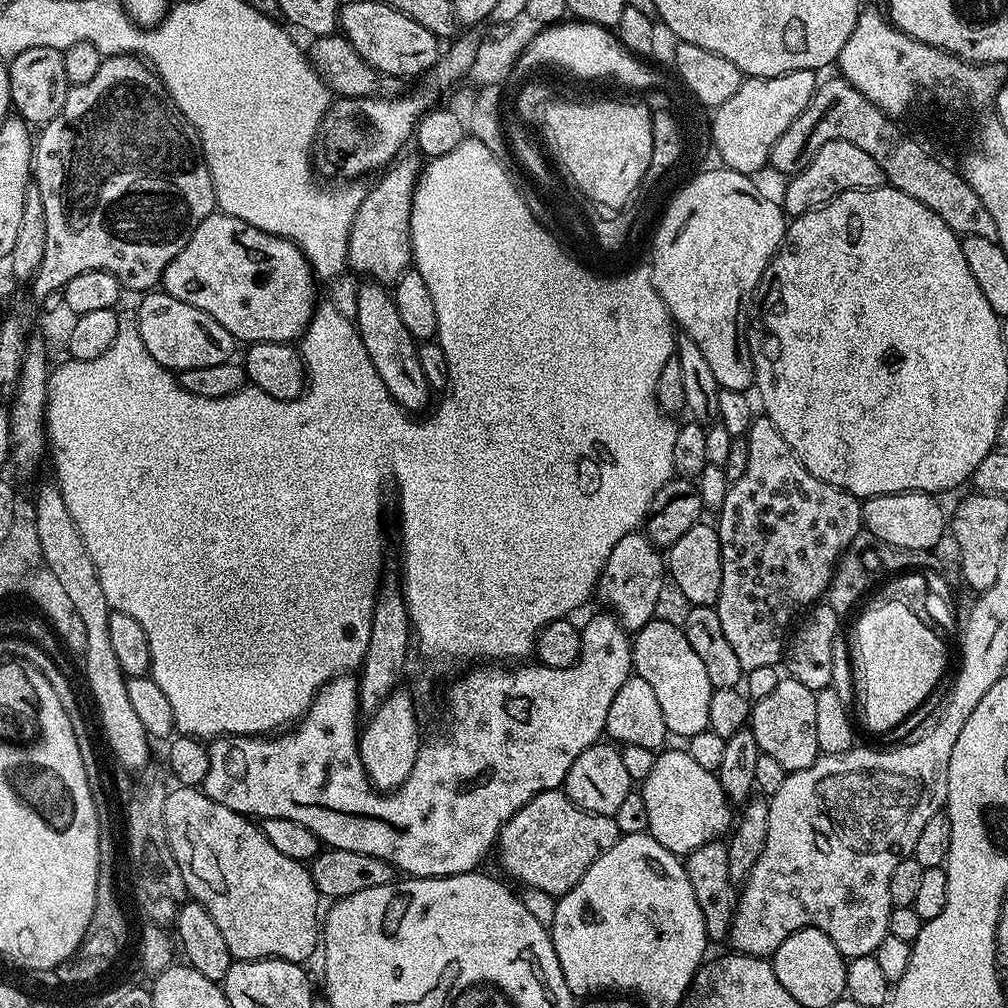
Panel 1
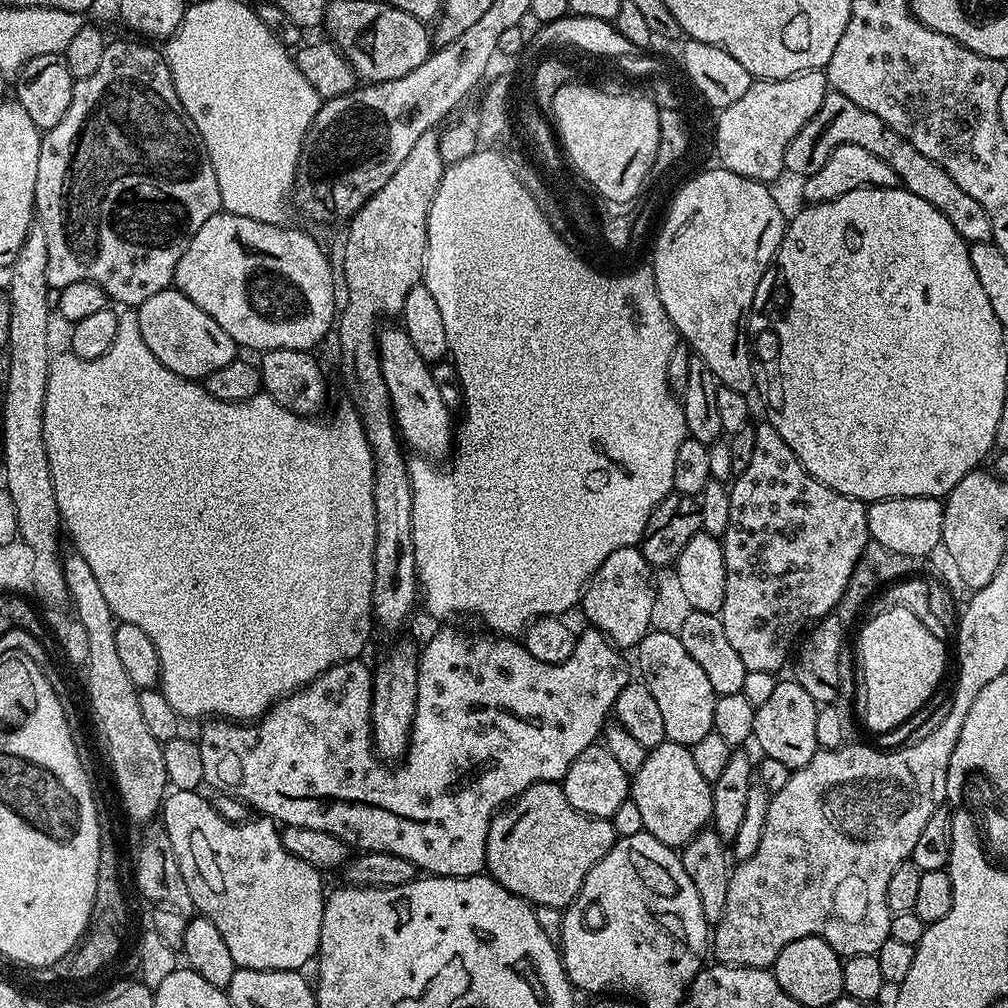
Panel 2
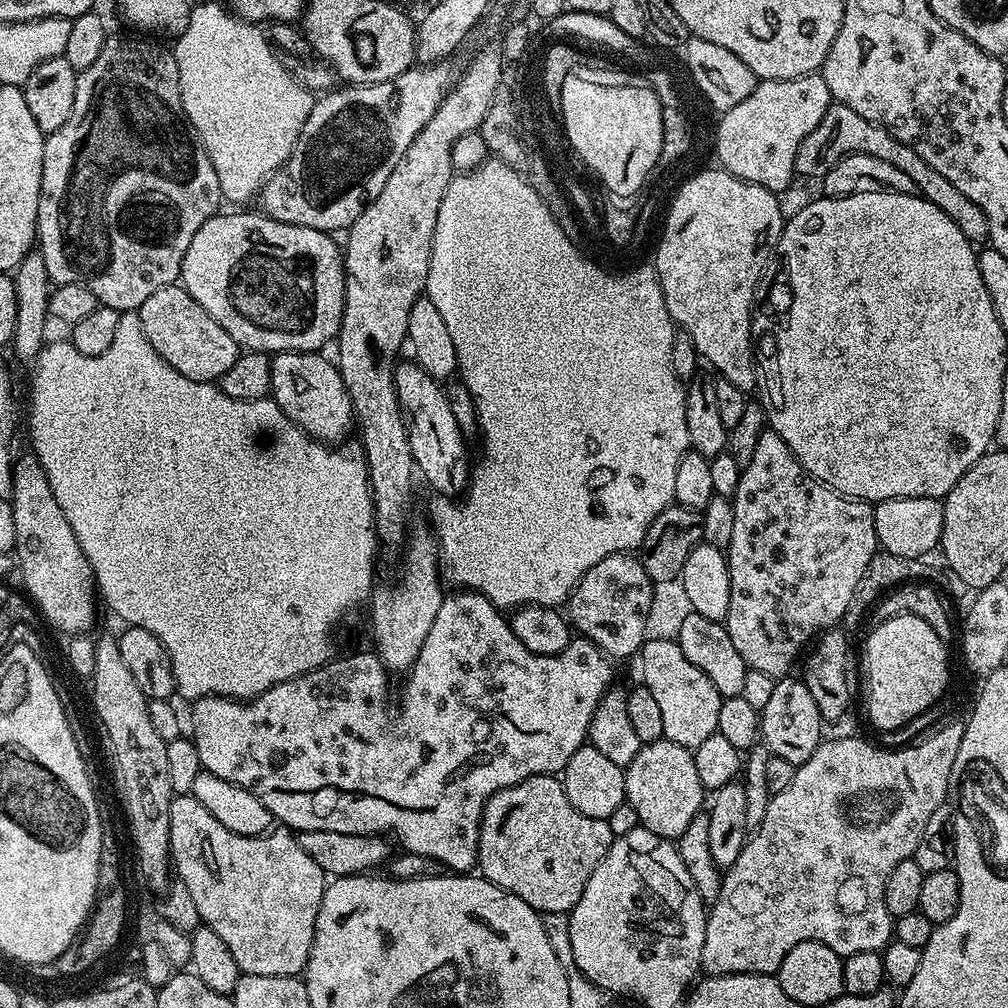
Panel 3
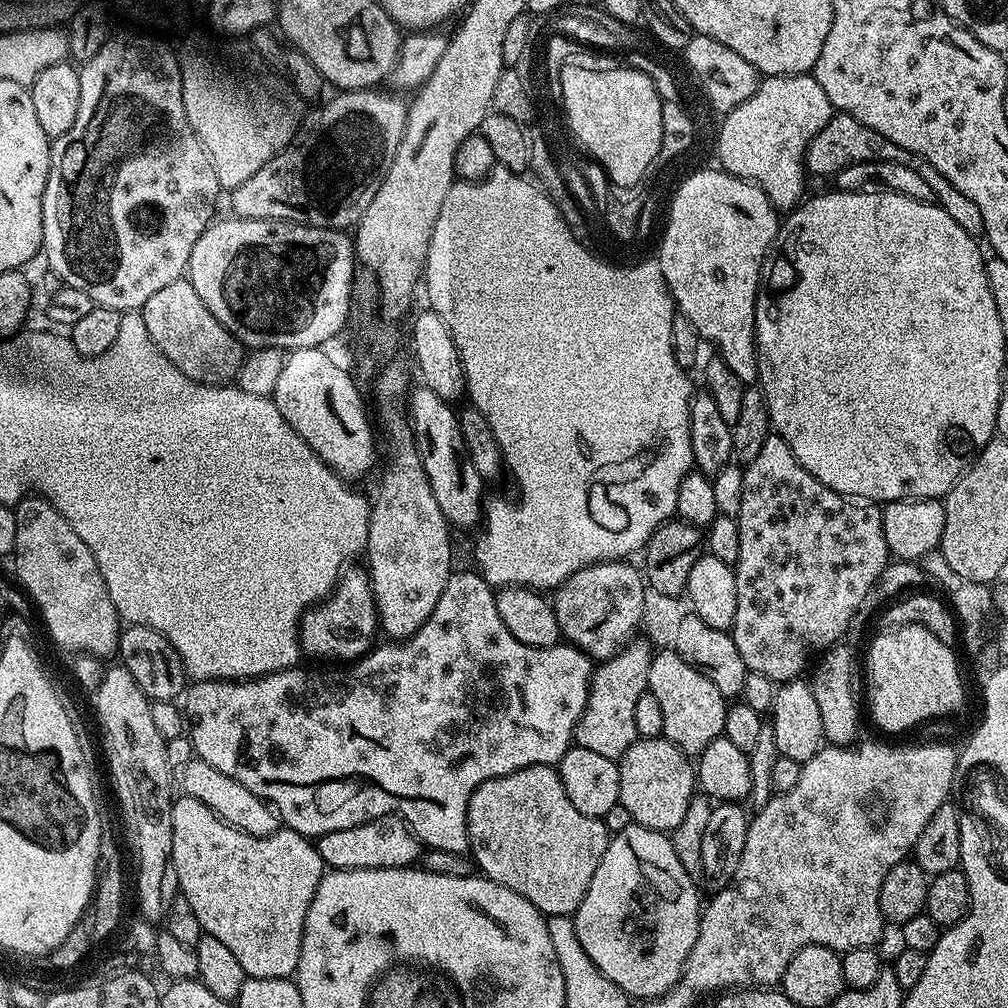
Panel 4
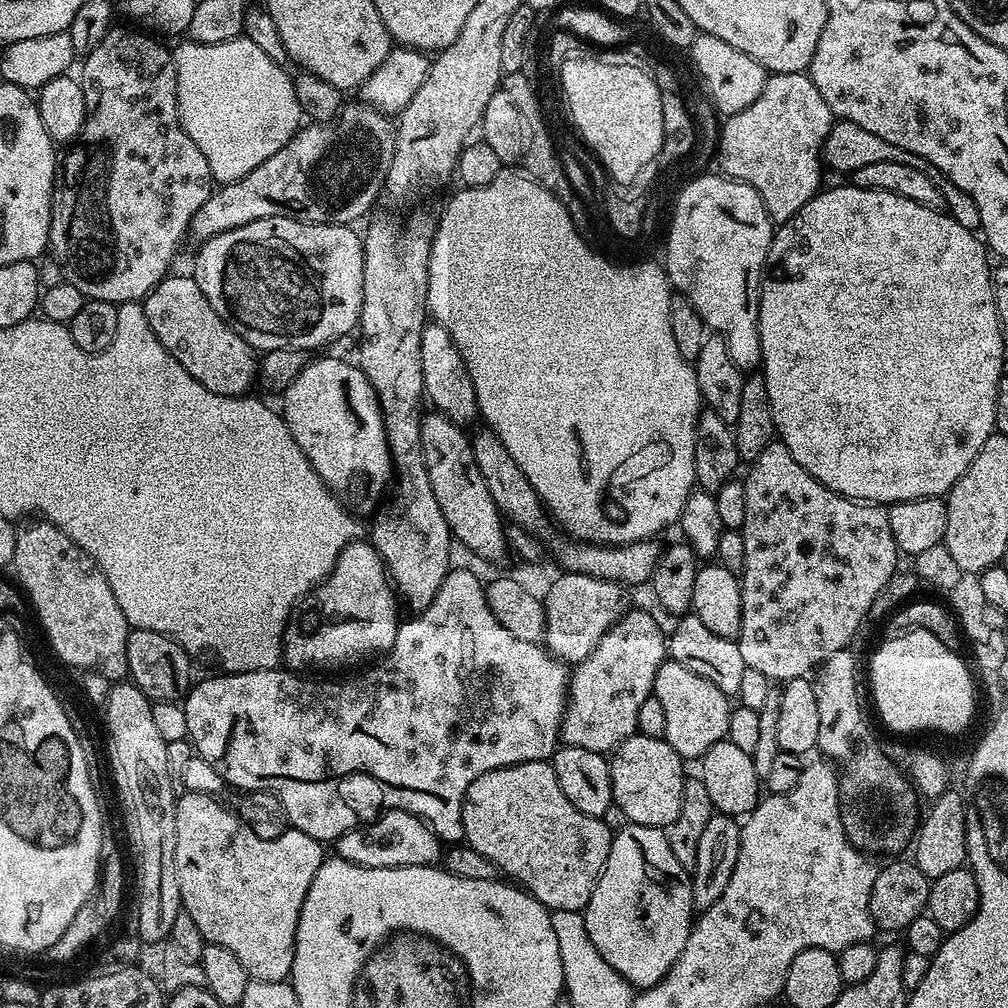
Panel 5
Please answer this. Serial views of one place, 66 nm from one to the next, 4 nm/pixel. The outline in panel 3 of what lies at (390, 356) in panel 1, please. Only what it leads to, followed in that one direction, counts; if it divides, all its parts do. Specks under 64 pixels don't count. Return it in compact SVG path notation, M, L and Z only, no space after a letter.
M415 362L397 363L396 397L400 412L404 415L404 428L408 431L408 441L415 467L424 475L424 480L433 488L433 493L456 498L470 483L470 460L466 437L458 430L458 422L446 402L446 394L437 377L426 374Z

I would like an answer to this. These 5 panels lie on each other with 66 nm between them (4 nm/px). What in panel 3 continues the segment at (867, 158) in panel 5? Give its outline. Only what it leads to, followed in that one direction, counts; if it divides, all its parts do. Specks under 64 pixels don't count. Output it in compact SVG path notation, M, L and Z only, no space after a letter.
M833 102L826 110L822 122L818 122L818 126L814 126L814 130L810 130L806 138L802 138L802 146L798 146L796 155L796 176L823 178L830 170L830 166L834 166L850 154L871 154L874 158L882 158L886 162L891 162L893 166L898 166L898 170L903 170L913 180L917 193L925 200L934 202L938 210L945 212L950 222L954 222L954 226L958 226L958 230L962 230L962 234L966 234L966 238L972 241L973 245L980 246L988 240L988 219L986 214L982 214L982 206L970 202L970 198L966 198L966 194L962 194L962 190L958 190L954 182L942 178L942 174L938 174L938 170L934 170L934 166L926 162L926 158L914 154L914 150L898 142L894 134L862 118L862 114L850 110L850 106L845 104Z

